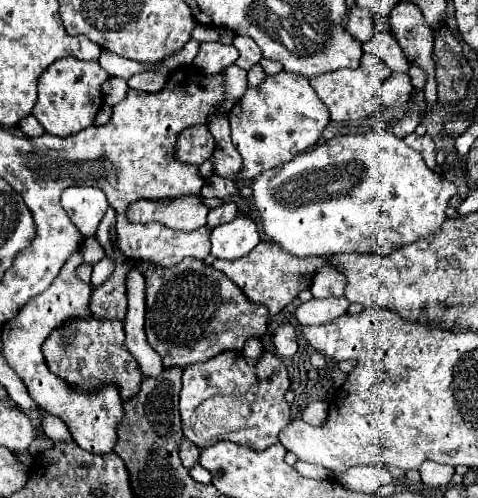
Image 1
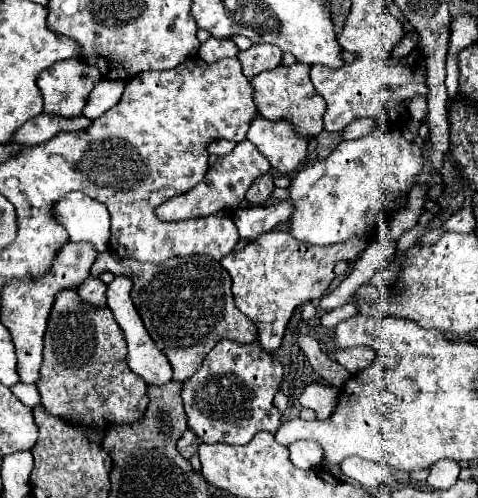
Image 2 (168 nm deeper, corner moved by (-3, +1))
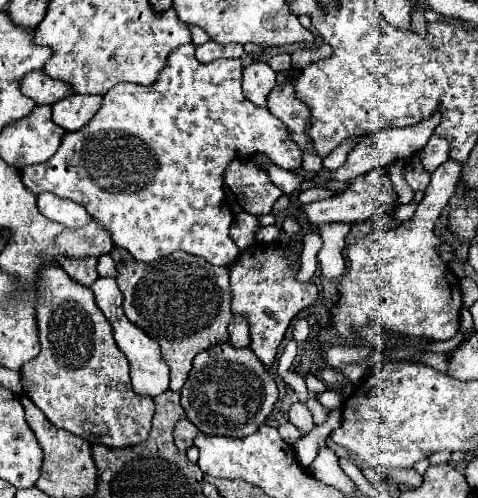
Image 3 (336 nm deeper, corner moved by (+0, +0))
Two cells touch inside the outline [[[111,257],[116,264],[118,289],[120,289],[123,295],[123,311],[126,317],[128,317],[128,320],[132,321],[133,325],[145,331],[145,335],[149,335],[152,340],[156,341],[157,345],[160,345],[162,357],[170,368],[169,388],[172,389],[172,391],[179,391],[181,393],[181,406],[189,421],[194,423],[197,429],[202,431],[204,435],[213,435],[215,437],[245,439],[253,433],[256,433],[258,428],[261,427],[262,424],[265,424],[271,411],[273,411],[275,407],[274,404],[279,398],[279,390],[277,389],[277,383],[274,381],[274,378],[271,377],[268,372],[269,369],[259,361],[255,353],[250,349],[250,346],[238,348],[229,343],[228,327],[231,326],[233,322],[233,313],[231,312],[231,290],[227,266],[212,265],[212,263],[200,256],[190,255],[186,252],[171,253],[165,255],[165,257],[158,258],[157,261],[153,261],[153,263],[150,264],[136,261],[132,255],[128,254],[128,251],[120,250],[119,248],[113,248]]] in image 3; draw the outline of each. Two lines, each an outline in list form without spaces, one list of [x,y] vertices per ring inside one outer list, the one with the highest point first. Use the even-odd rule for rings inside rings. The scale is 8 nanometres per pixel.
[[[113,248],[111,257],[116,264],[116,281],[123,295],[126,317],[160,345],[162,357],[170,368],[169,388],[172,391],[181,391],[196,355],[221,343],[229,343],[228,327],[233,322],[233,313],[227,266],[212,265],[200,256],[186,252],[171,253],[150,264],[136,261],[128,251],[119,248]]]
[[[221,343],[198,353],[181,391],[185,416],[204,435],[245,439],[265,424],[279,395],[277,383],[248,347]]]

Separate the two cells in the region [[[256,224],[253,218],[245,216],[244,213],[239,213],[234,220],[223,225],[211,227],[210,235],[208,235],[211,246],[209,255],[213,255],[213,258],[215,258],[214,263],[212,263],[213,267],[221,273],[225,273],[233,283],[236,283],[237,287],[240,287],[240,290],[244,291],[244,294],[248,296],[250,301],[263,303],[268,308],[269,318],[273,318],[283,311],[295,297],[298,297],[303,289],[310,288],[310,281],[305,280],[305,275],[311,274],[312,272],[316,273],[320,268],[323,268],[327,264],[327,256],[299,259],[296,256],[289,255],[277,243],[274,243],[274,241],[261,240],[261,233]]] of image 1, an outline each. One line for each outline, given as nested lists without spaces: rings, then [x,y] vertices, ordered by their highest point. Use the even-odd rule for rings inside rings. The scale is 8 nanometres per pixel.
[[[239,213],[234,220],[211,227],[209,243],[215,259],[235,260],[248,255],[261,241],[261,233],[253,218]]]
[[[261,240],[248,255],[235,260],[215,259],[212,266],[236,283],[250,301],[263,303],[268,308],[269,318],[273,318],[283,311],[295,297],[298,297],[303,289],[310,288],[310,281],[305,280],[305,275],[318,272],[326,264],[327,256],[299,259],[284,252],[274,241]]]

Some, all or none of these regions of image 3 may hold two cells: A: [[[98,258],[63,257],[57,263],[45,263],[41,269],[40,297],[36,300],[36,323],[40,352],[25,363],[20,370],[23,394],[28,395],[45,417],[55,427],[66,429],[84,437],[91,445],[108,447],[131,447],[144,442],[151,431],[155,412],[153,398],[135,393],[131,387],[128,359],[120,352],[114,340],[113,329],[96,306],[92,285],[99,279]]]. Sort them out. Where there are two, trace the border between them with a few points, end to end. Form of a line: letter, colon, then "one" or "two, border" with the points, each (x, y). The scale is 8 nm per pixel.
A: two, border (59, 264), (77, 282), (90, 288)

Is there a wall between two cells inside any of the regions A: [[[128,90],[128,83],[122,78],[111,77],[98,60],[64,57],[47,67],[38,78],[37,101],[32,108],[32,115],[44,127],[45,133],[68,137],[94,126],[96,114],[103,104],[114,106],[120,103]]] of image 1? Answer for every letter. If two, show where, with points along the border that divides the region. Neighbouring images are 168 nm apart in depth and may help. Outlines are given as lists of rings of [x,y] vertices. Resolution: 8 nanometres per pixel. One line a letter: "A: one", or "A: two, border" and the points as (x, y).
A: two, border (111, 77), (102, 86), (104, 103)

